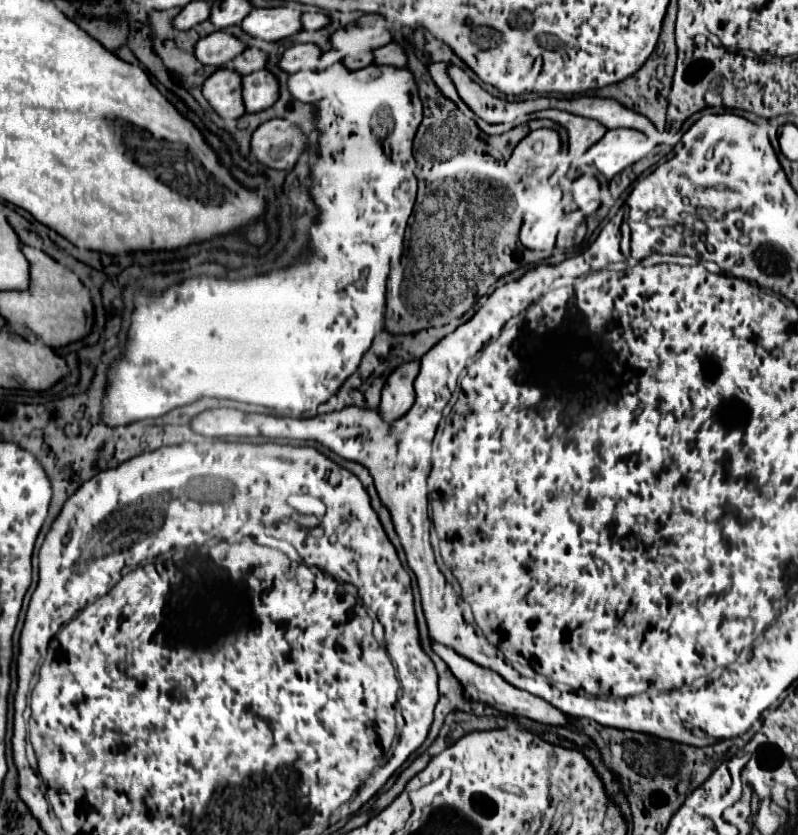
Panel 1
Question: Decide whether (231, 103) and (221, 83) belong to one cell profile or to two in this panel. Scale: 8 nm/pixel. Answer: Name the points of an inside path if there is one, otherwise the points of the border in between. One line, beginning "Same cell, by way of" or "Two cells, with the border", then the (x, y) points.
Same cell, by way of (223, 93)

